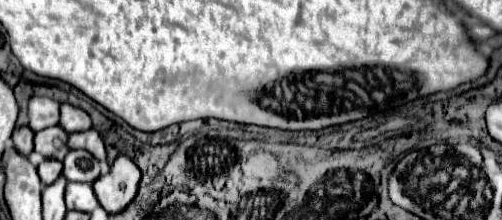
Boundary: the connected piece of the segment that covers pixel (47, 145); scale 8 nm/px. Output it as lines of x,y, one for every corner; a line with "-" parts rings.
47,127
39,133
35,133
35,151
41,153
45,159
57,159
57,161
63,161
63,157
67,155
67,147
61,147
57,149
55,141
61,139
61,141
67,141
67,133
61,129
61,127

